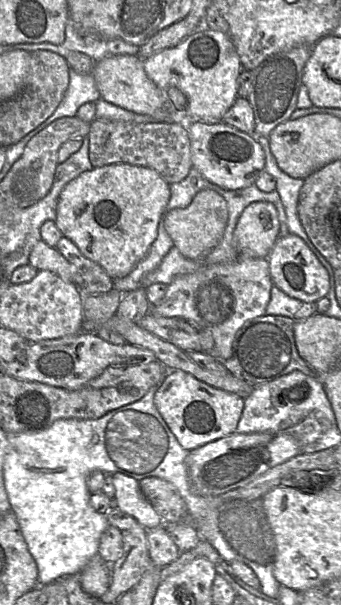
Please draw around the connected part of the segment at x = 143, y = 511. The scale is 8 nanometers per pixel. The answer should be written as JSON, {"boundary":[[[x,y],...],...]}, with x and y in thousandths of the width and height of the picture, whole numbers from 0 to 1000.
{"boundary":[[[361,782],[326,787],[337,807],[331,836],[393,855],[428,876],[475,869],[469,853],[419,818],[405,793]]]}

